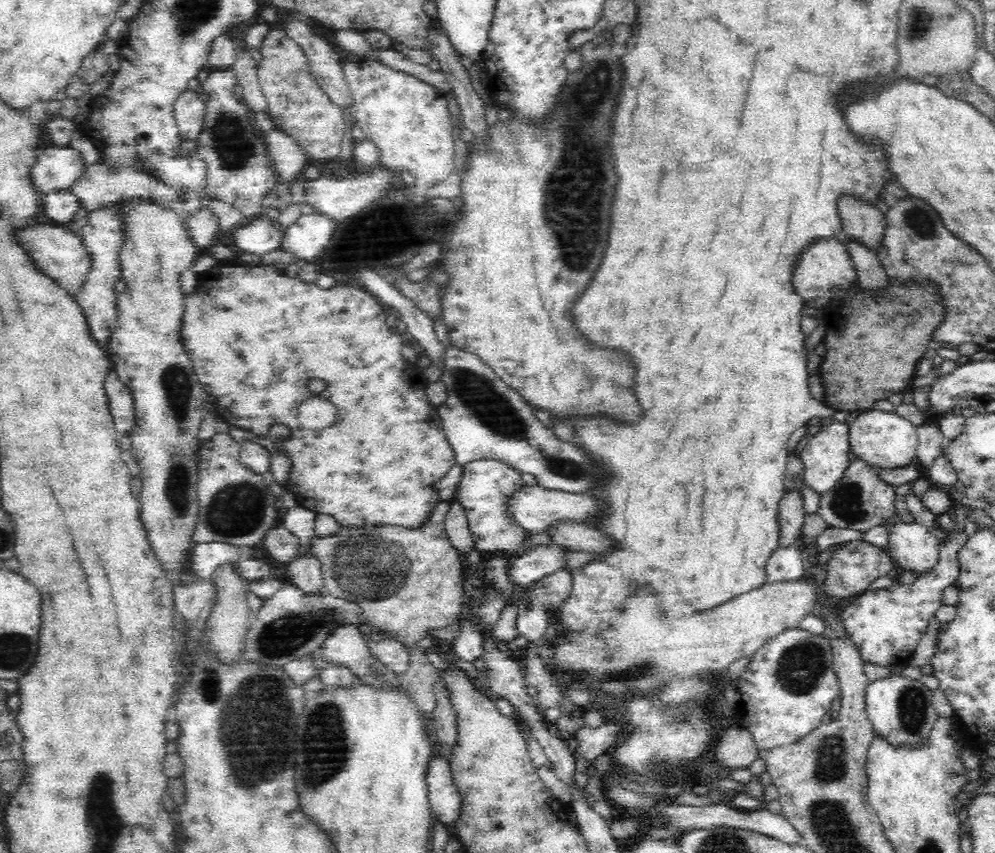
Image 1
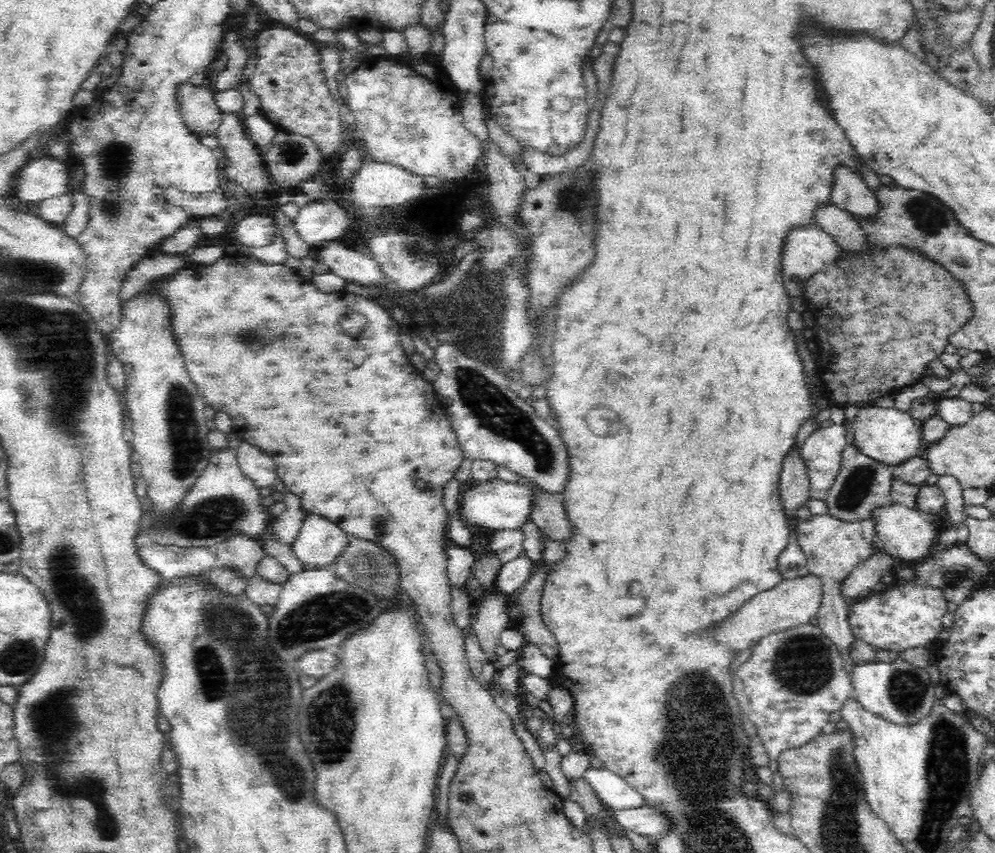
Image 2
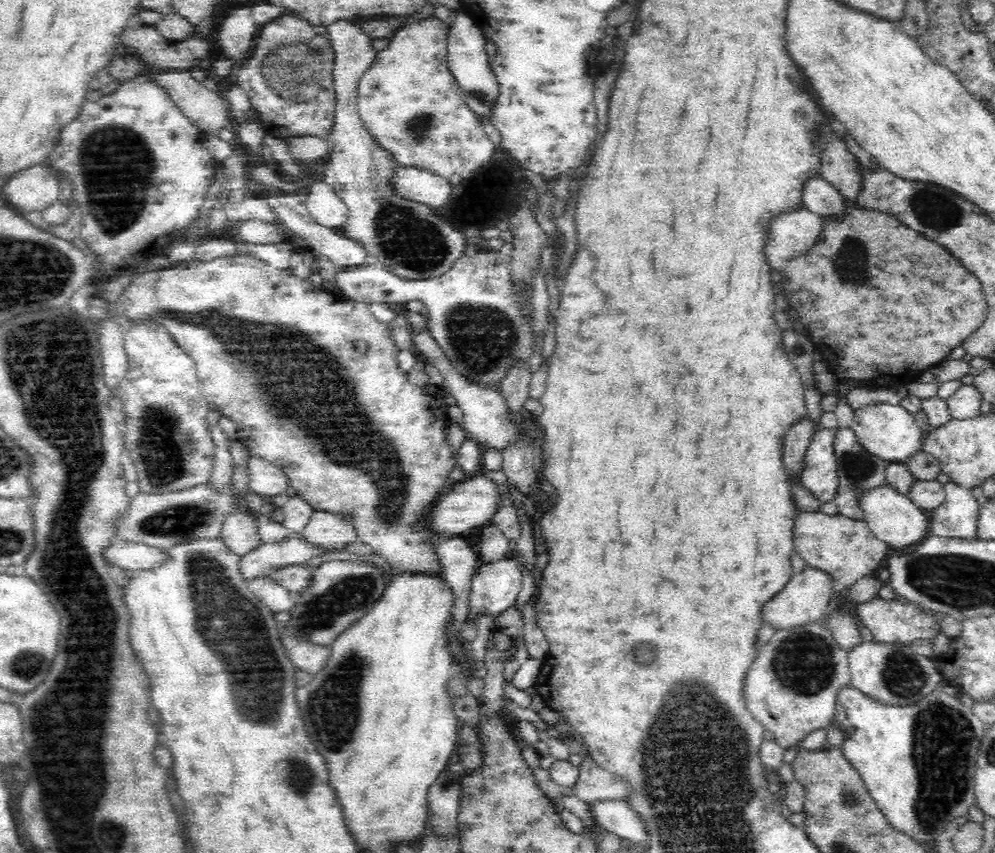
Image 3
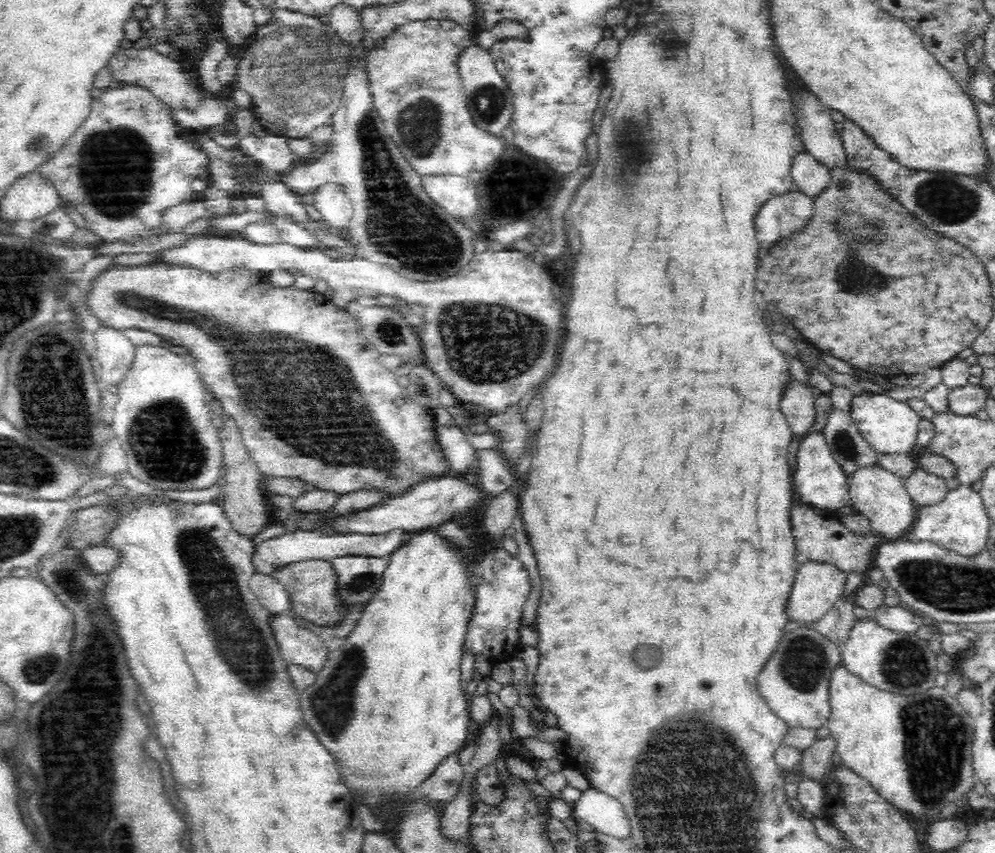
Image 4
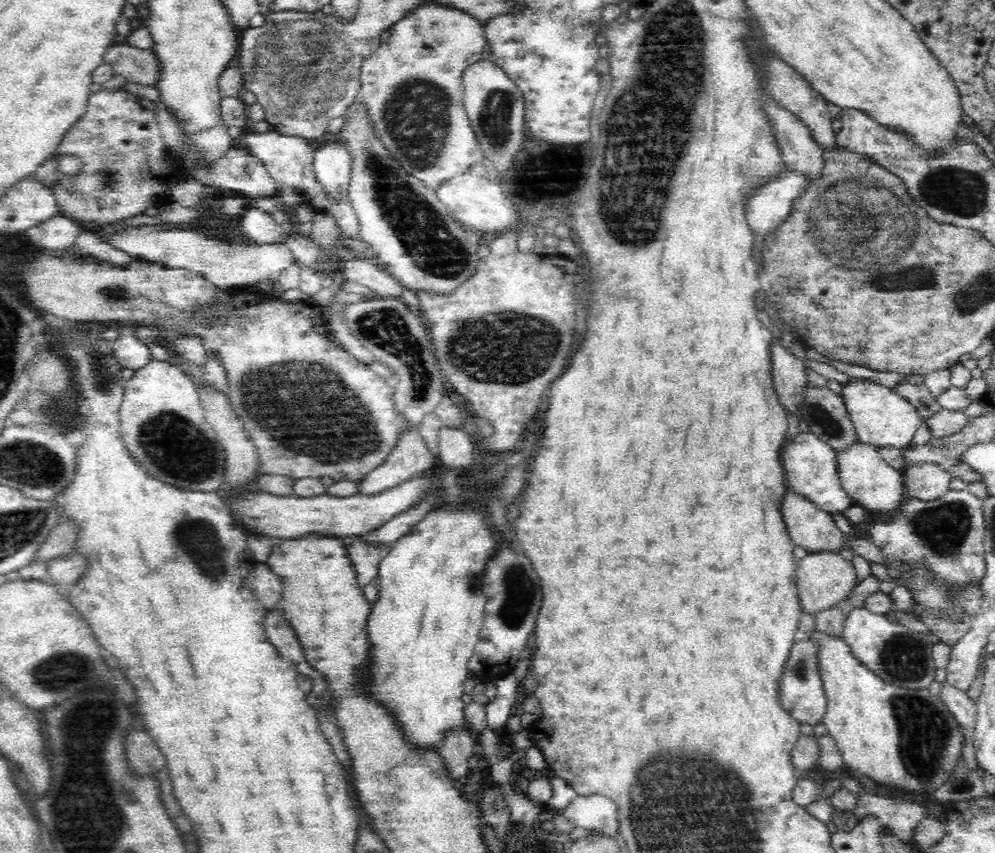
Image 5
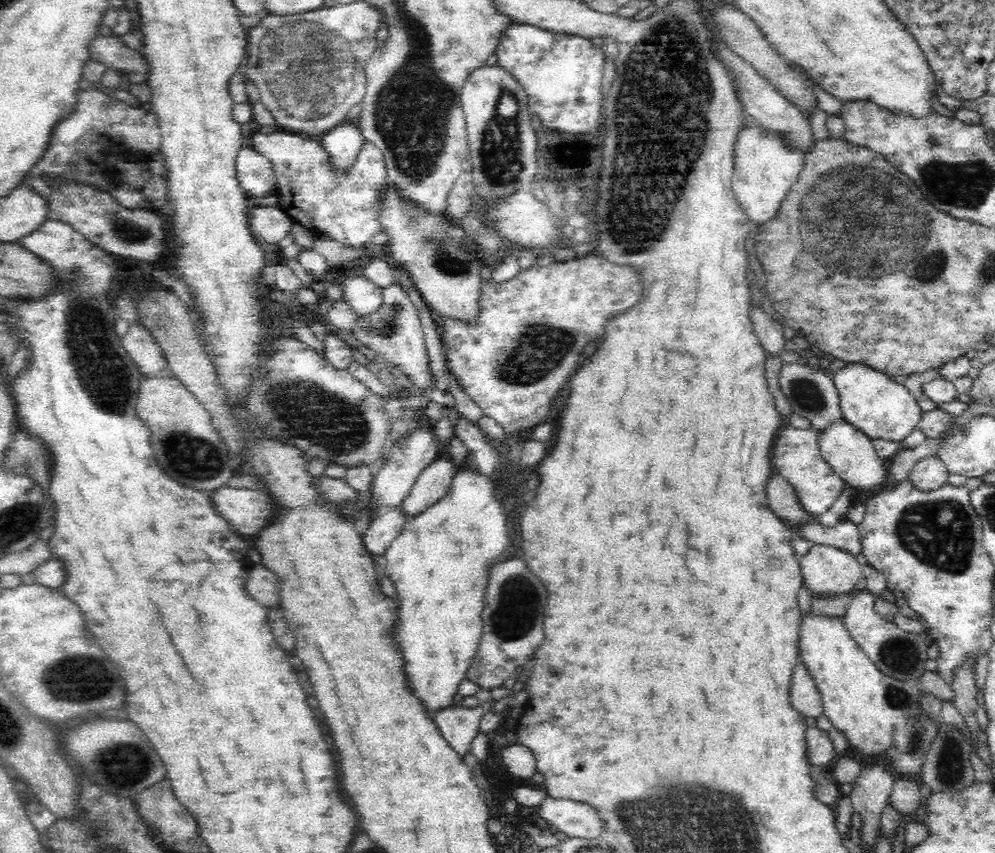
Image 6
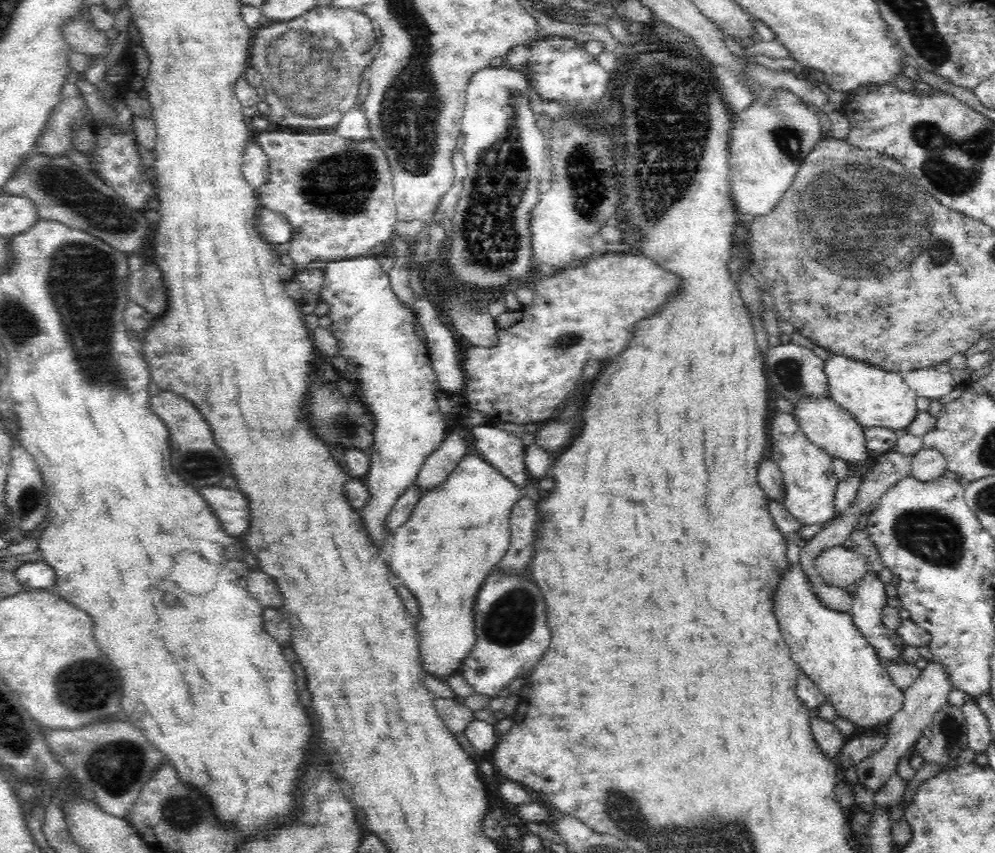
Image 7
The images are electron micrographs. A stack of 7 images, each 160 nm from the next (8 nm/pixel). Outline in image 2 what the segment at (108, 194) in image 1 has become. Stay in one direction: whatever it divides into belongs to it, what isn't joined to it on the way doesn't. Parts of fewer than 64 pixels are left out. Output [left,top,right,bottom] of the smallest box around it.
[165,187,228,217]

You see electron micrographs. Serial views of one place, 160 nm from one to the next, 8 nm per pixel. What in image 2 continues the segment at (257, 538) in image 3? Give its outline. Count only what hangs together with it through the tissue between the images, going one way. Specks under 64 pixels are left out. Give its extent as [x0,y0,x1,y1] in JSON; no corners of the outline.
[214,534,266,578]

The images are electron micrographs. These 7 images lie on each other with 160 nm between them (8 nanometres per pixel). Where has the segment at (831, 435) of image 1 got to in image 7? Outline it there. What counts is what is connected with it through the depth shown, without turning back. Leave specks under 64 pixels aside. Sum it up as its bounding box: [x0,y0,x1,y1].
[767,408,839,526]

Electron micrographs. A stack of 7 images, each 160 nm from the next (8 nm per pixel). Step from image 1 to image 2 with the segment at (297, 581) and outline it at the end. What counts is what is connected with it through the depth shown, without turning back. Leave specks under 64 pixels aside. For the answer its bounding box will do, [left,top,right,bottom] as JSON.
[293,513,349,571]

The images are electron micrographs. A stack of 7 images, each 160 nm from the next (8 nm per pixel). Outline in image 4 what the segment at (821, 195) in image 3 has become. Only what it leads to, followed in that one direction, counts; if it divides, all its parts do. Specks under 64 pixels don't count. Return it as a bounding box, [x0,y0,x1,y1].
[792,150,830,197]

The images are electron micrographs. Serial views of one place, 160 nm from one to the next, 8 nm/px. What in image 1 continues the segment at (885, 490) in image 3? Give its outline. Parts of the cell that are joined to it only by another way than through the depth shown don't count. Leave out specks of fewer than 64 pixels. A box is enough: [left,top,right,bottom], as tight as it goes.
[886,521,939,574]

